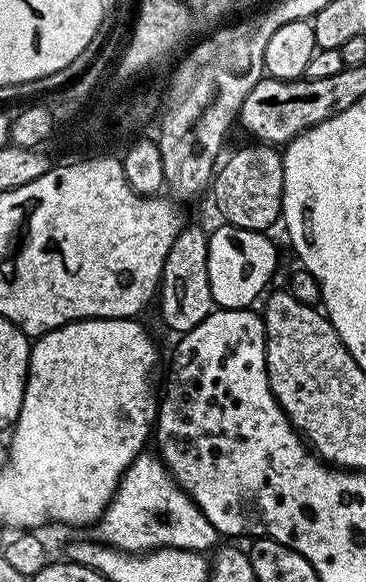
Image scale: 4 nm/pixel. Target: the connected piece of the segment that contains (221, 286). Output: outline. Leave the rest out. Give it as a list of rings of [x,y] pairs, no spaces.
[[[221,222],[219,226],[211,228],[206,257],[212,301],[225,311],[243,311],[251,308],[252,302],[269,290],[268,282],[276,271],[276,247],[265,232],[242,229],[233,223]]]

